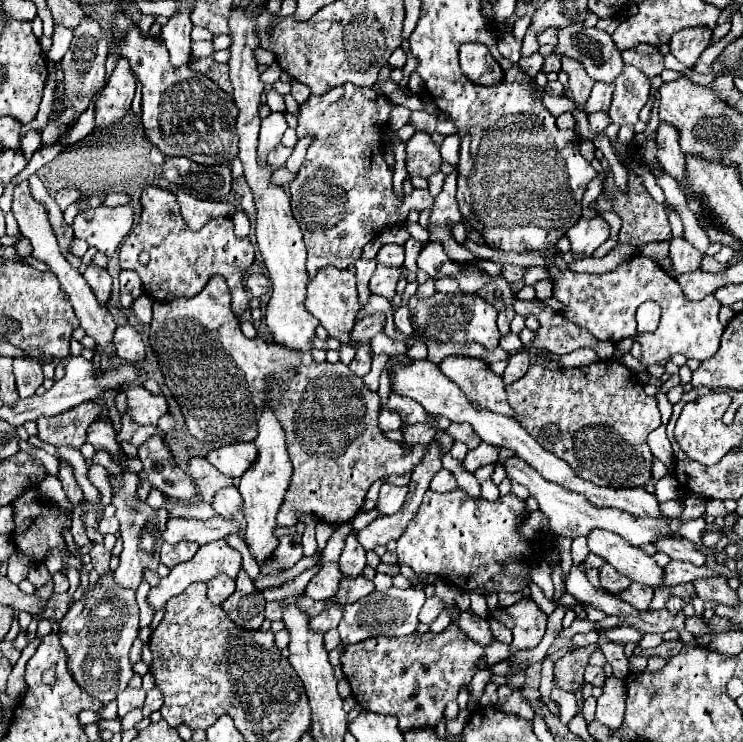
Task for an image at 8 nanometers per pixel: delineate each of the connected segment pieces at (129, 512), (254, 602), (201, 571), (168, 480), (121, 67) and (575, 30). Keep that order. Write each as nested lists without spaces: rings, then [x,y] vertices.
[[[124,472],[124,486],[120,490],[114,488],[114,508],[116,508],[116,518],[120,522],[120,538],[124,542],[124,550],[120,554],[120,566],[116,568],[116,572],[112,572],[114,582],[120,588],[130,588],[136,590],[138,584],[144,580],[142,572],[144,568],[156,570],[160,564],[160,556],[158,556],[158,548],[164,542],[162,540],[162,528],[166,528],[166,510],[152,510],[148,504],[138,504],[136,502],[136,490],[138,490],[138,478],[132,472]]]
[[[244,568],[236,578],[234,594],[222,604],[222,608],[240,628],[260,628],[264,620],[266,600],[262,598],[262,592],[254,586],[254,582],[248,578]]]
[[[216,540],[216,542],[208,542],[204,546],[200,546],[200,550],[196,552],[194,560],[188,560],[188,562],[182,562],[182,564],[176,564],[170,574],[166,578],[160,578],[158,586],[152,586],[150,588],[150,594],[148,594],[148,604],[154,612],[162,610],[164,604],[172,598],[172,596],[178,596],[182,594],[192,582],[206,582],[206,580],[212,580],[216,574],[228,574],[230,578],[236,578],[238,570],[242,566],[242,556],[238,550],[230,548],[224,540]]]
[[[152,434],[144,444],[140,444],[138,458],[152,488],[158,488],[162,494],[180,502],[188,502],[196,496],[194,482],[186,472],[178,472],[172,452],[164,444],[162,436]]]
[[[118,58],[116,68],[96,104],[96,128],[108,128],[118,122],[134,98],[136,78],[126,58]]]
[[[570,24],[570,26],[562,28],[558,32],[558,48],[556,50],[568,58],[580,60],[586,66],[586,72],[592,80],[604,80],[606,84],[612,84],[624,68],[620,52],[618,52],[618,48],[614,48],[614,40],[610,38],[610,34],[596,30],[596,28],[586,30],[586,28],[582,28],[582,24]]]

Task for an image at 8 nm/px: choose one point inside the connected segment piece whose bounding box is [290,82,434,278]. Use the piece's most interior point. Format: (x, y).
(343, 196)

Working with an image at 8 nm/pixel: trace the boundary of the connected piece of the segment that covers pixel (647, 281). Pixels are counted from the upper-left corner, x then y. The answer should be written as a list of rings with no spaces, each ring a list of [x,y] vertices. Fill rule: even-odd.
[[[640,254],[630,256],[618,268],[606,274],[572,272],[562,258],[554,258],[554,262],[546,266],[546,270],[554,284],[554,298],[562,304],[560,310],[562,316],[578,324],[580,328],[586,328],[598,340],[618,342],[624,336],[638,340],[644,350],[644,366],[668,360],[676,352],[684,354],[686,358],[696,358],[702,362],[708,360],[720,346],[720,336],[724,332],[724,326],[718,320],[718,310],[722,304],[712,294],[708,294],[700,302],[688,300],[680,284],[674,278],[670,278],[656,264],[656,260],[648,256]],[[646,300],[654,300],[660,304],[662,318],[658,330],[638,334],[636,308]]]

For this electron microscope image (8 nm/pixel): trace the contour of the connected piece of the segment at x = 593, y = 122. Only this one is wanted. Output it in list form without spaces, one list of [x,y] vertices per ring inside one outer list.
[[[592,112],[592,114],[588,114],[588,120],[590,120],[590,128],[594,132],[602,132],[612,122],[606,112]]]

